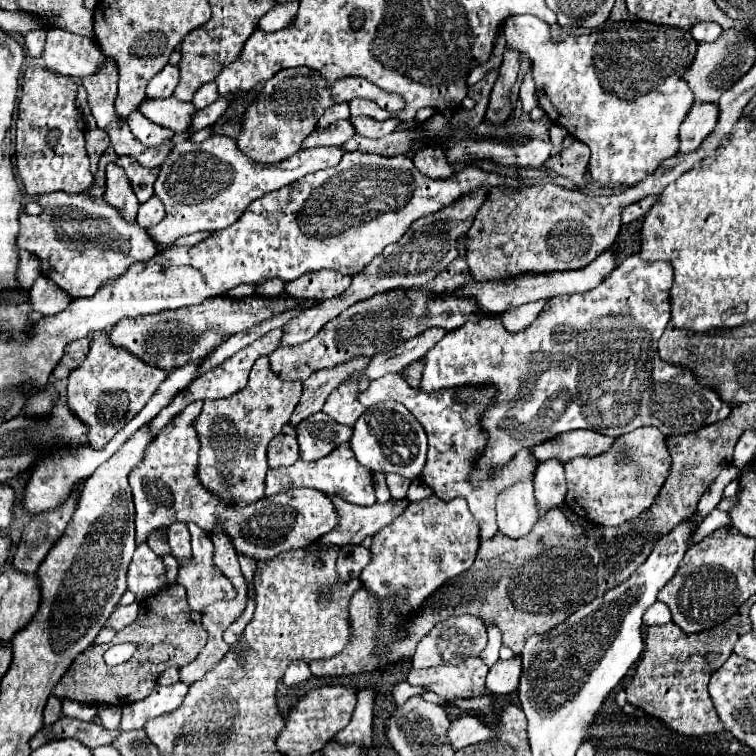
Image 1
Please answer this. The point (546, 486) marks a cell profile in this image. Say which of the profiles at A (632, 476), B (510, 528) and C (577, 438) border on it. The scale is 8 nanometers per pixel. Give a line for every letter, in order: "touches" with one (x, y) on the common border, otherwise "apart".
A: touches (565, 481)
B: touches (534, 495)
C: touches (551, 458)

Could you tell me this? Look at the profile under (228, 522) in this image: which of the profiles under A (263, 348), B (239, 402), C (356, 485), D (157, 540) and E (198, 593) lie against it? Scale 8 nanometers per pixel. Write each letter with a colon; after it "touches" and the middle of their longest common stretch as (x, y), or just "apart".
A: touches (193, 401)
B: touches (198, 468)
C: touches (295, 489)
D: touches (153, 530)
E: touches (199, 527)

